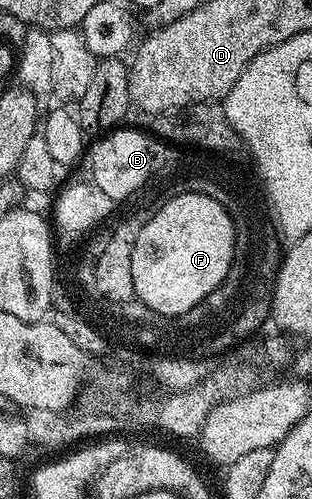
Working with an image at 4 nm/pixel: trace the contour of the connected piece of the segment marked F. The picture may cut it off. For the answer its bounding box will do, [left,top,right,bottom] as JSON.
[129,192,234,316]

